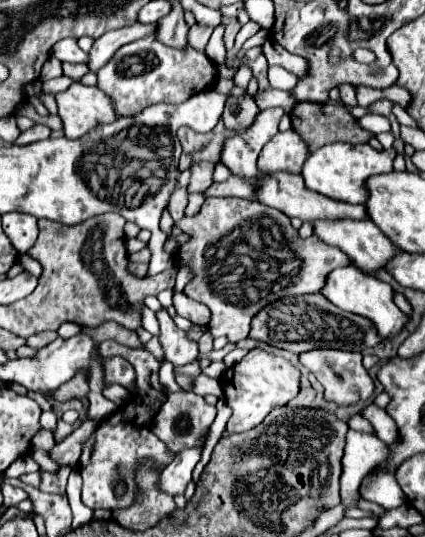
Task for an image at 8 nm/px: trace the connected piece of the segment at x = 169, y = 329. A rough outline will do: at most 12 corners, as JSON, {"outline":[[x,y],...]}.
{"outline":[[157,311],[159,343],[175,367],[197,361],[197,343],[189,341],[169,317]]}

